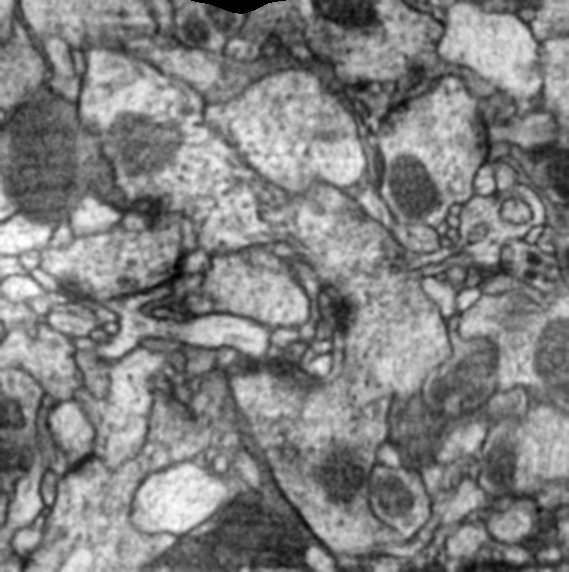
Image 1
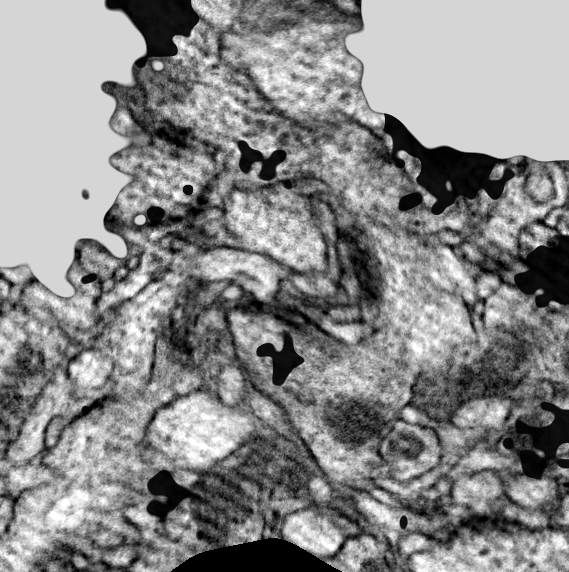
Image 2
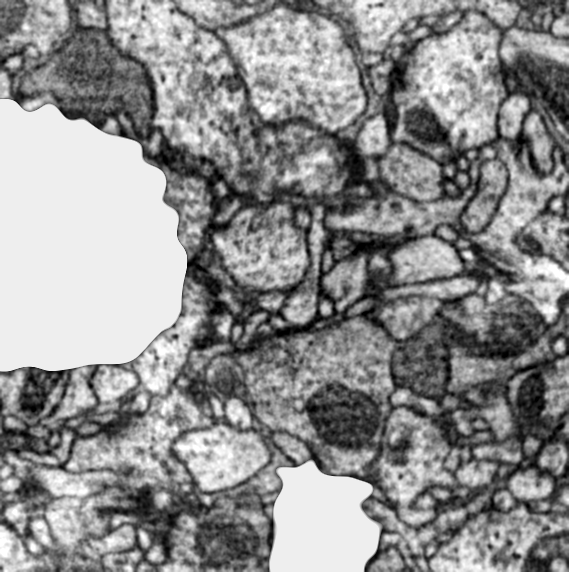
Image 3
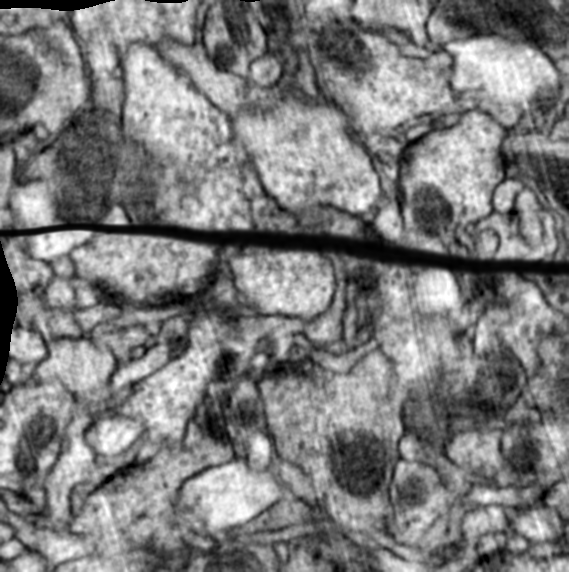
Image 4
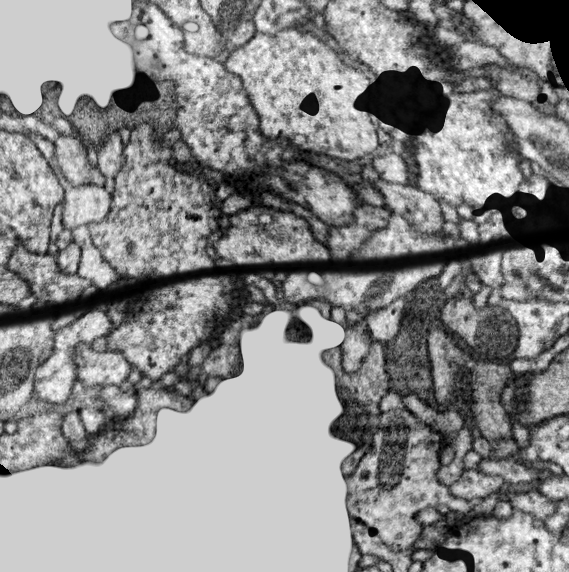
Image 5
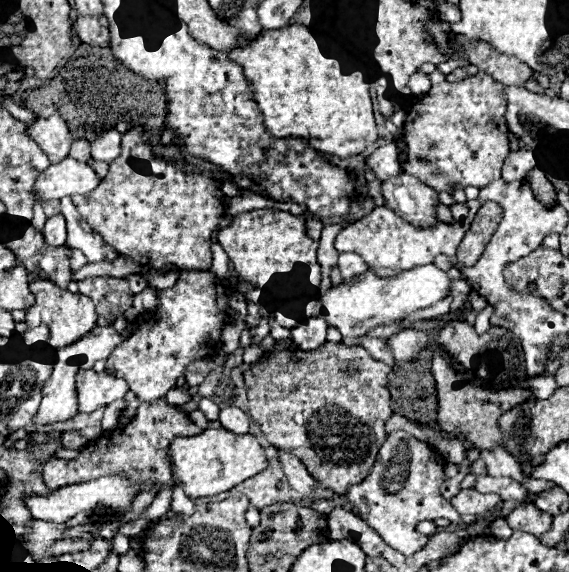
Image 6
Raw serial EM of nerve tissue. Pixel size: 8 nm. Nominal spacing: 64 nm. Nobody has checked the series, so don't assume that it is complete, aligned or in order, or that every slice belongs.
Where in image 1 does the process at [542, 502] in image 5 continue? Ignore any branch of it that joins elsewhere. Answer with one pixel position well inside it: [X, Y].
[512, 522]

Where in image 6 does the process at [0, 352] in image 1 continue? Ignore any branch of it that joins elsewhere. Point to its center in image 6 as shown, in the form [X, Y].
[70, 316]

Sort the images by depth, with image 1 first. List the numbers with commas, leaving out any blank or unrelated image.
1, 2, 4, 3, 6, 5

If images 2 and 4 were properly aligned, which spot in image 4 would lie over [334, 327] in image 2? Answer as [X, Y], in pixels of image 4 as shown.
[331, 362]

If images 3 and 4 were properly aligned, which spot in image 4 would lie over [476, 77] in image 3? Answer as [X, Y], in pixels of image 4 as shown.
[477, 165]

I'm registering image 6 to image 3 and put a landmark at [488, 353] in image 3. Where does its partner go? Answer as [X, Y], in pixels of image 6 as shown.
[475, 393]

